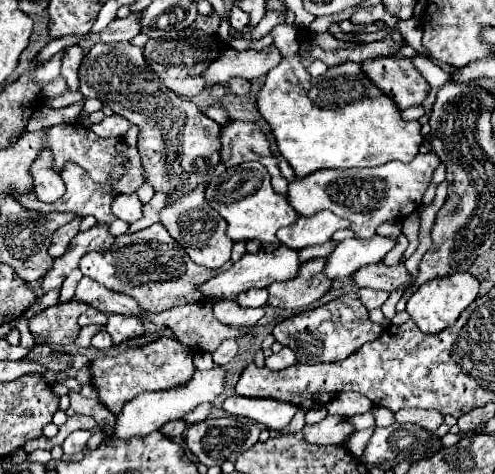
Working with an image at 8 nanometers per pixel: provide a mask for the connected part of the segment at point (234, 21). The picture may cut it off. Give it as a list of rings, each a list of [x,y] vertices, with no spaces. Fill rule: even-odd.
[[[233,7],[230,13],[230,26],[233,29],[243,29],[249,23],[249,15],[243,13],[239,7]]]

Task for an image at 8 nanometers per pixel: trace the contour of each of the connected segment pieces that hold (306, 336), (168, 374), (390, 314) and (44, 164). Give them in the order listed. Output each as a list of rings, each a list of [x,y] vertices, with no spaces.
[[[347,293],[327,305],[321,305],[313,311],[297,313],[275,325],[273,337],[281,341],[285,347],[295,351],[299,363],[333,363],[343,361],[351,353],[355,353],[361,345],[375,341],[381,335],[383,327],[369,321],[365,305],[359,301],[357,293]]]
[[[161,337],[145,347],[131,347],[115,357],[97,357],[91,363],[93,371],[93,387],[99,393],[99,399],[107,409],[115,415],[131,397],[137,397],[139,393],[147,391],[163,391],[171,389],[175,385],[183,385],[183,381],[191,379],[191,373],[195,373],[193,367],[193,353],[187,345],[179,343],[171,337]]]
[[[397,289],[395,293],[391,293],[391,297],[385,301],[385,305],[381,307],[381,311],[383,311],[383,315],[385,315],[385,319],[391,323],[391,319],[395,317],[395,303],[399,301],[403,297],[403,289]]]
[[[45,151],[39,159],[31,165],[31,175],[35,181],[35,195],[43,203],[55,203],[65,193],[65,183],[59,173],[53,171],[51,153]]]

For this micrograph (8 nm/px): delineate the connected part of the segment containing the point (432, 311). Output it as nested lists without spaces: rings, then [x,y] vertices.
[[[455,273],[451,277],[433,279],[433,281],[427,281],[425,285],[421,285],[409,297],[407,313],[411,315],[411,319],[423,333],[435,335],[439,331],[447,329],[449,325],[453,325],[459,319],[459,315],[477,299],[477,295],[479,295],[479,281],[471,273]]]

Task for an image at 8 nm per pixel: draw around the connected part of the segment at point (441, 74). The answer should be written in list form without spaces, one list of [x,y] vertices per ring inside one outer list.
[[[425,55],[413,57],[413,63],[415,63],[415,67],[419,67],[421,75],[423,75],[423,77],[431,83],[431,87],[435,87],[435,89],[439,89],[439,87],[443,87],[443,85],[447,85],[447,83],[451,81],[451,77],[449,77],[441,67],[433,65]]]

